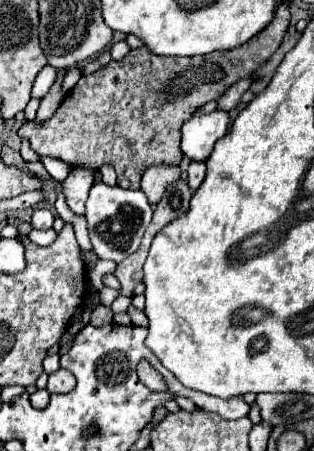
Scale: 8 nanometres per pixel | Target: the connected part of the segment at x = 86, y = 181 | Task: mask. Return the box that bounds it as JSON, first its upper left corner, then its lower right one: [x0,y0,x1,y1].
[64,168,94,216]

